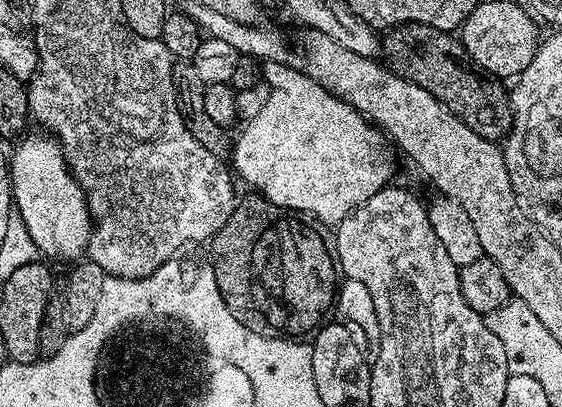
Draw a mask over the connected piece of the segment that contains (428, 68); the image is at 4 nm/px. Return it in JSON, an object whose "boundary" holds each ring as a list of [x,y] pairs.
{"boundary":[[[403,23],[399,27],[390,27],[384,32],[379,43],[379,51],[382,56],[385,54],[383,59],[389,70],[403,76],[407,81],[427,89],[427,93],[431,93],[431,97],[438,99],[452,115],[458,115],[466,125],[475,129],[475,133],[479,133],[479,137],[501,141],[509,134],[511,112],[506,88],[501,88],[504,86],[500,82],[490,81],[480,70],[470,66],[466,59],[465,48],[450,32],[440,31],[431,25],[422,23]]]}

